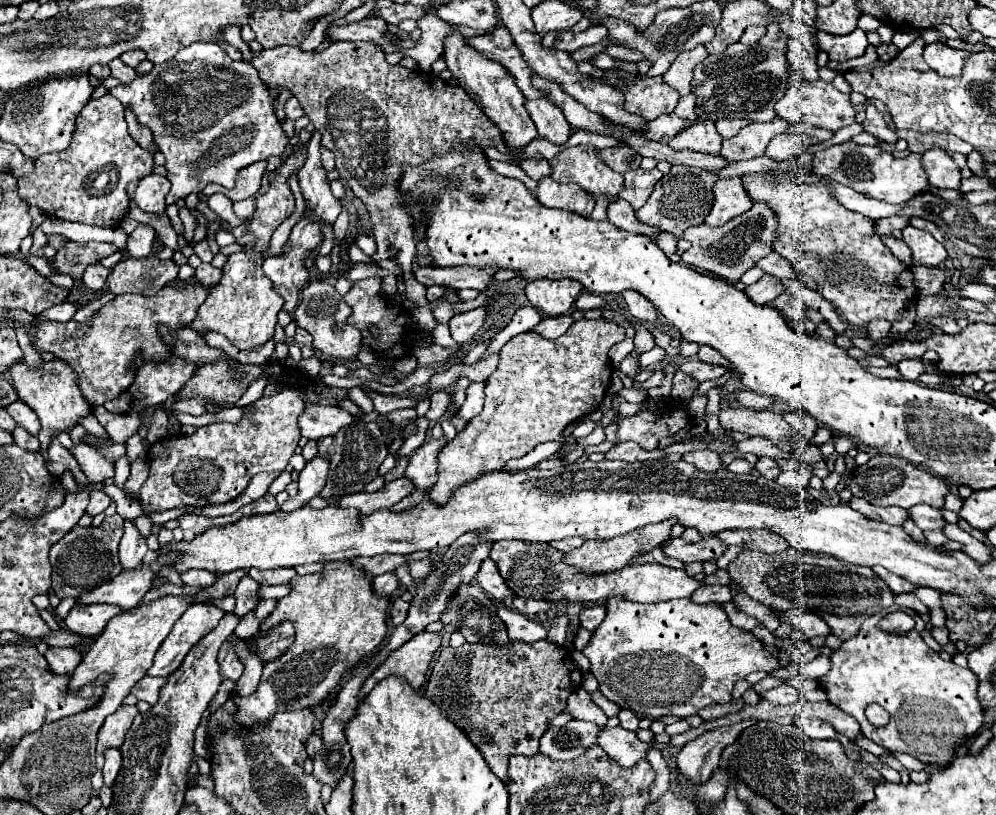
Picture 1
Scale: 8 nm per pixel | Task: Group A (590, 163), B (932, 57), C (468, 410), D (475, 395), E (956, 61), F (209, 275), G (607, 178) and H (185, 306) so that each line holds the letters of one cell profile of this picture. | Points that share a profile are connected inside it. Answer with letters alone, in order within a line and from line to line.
A G
B E
C D
F
H

